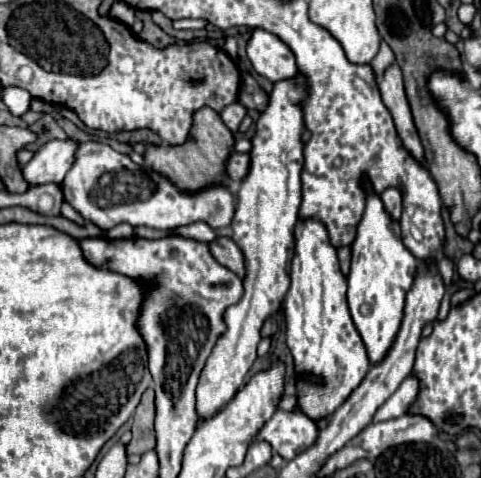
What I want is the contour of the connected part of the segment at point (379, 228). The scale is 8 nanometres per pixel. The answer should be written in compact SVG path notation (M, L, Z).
M367 176L361 178L361 184L367 196L365 196L365 212L357 226L357 236L351 244L347 302L349 302L351 318L367 346L369 360L371 364L375 364L379 362L379 358L387 354L401 326L405 294L413 284L415 270L417 270L417 258L403 246L399 222L393 220L391 214L387 214L379 194L373 190Z

